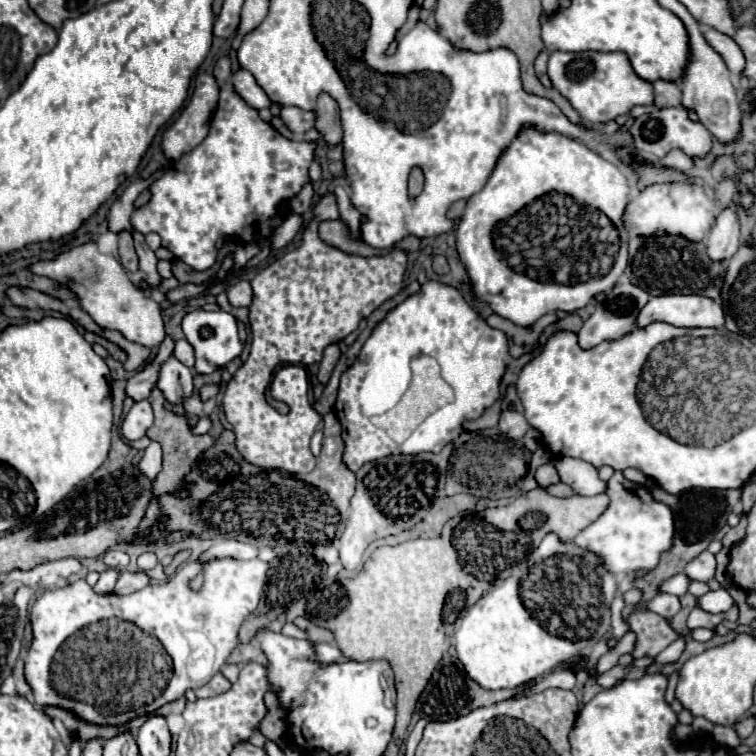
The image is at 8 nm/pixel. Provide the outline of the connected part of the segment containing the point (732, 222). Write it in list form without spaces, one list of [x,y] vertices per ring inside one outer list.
[[[733,208],[723,210],[715,220],[711,232],[703,240],[707,248],[707,256],[715,262],[729,260],[739,248],[739,230],[741,226],[739,226],[737,212]]]

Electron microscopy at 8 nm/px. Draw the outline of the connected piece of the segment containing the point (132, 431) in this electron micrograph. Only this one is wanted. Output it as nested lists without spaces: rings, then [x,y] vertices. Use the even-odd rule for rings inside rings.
[[[147,400],[135,402],[133,408],[129,410],[129,414],[125,416],[123,424],[121,424],[121,434],[127,440],[139,440],[145,436],[145,432],[151,428],[153,424],[153,410],[151,404]]]

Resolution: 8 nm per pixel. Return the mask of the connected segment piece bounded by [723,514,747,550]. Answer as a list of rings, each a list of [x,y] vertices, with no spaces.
[[[741,514],[739,524],[737,524],[735,528],[731,528],[731,530],[725,534],[725,538],[723,538],[723,548],[727,548],[727,550],[729,550],[733,544],[737,544],[737,542],[743,538],[745,528],[747,528],[747,516],[745,516],[745,514]]]

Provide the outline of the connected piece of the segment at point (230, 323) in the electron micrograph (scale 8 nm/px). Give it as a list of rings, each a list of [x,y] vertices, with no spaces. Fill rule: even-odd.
[[[193,310],[189,312],[185,318],[183,318],[183,332],[185,332],[185,338],[189,340],[189,344],[195,348],[195,370],[199,374],[211,374],[215,372],[217,368],[225,366],[227,362],[231,362],[233,358],[237,358],[243,350],[243,344],[239,340],[239,332],[237,332],[237,320],[229,314],[229,312],[205,312],[205,310]],[[203,328],[211,328],[211,336],[209,338],[203,338],[201,336],[201,330]]]

